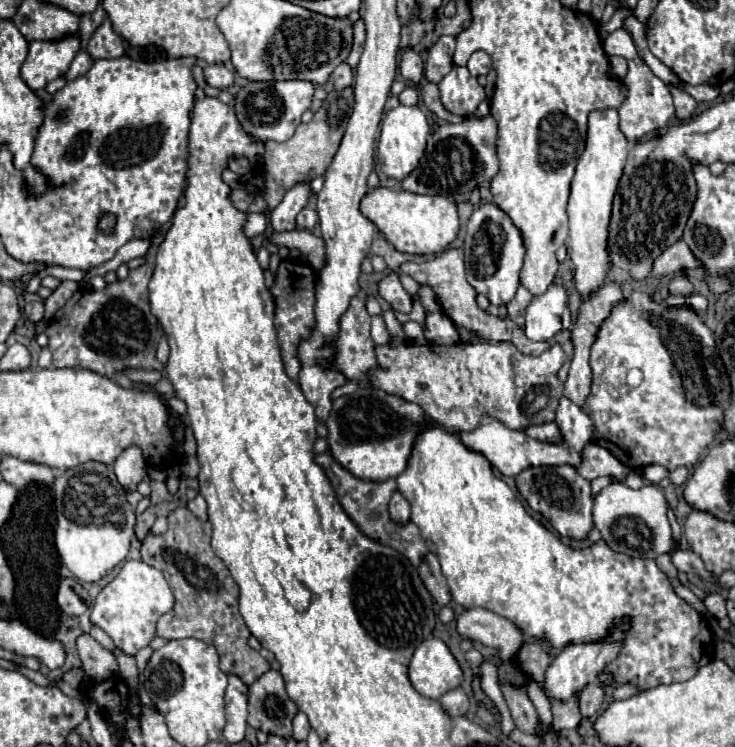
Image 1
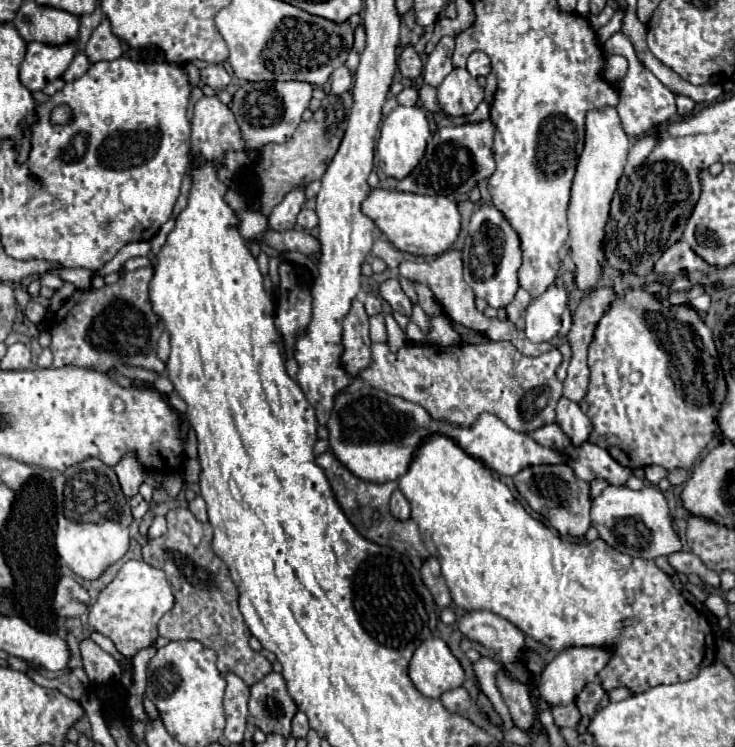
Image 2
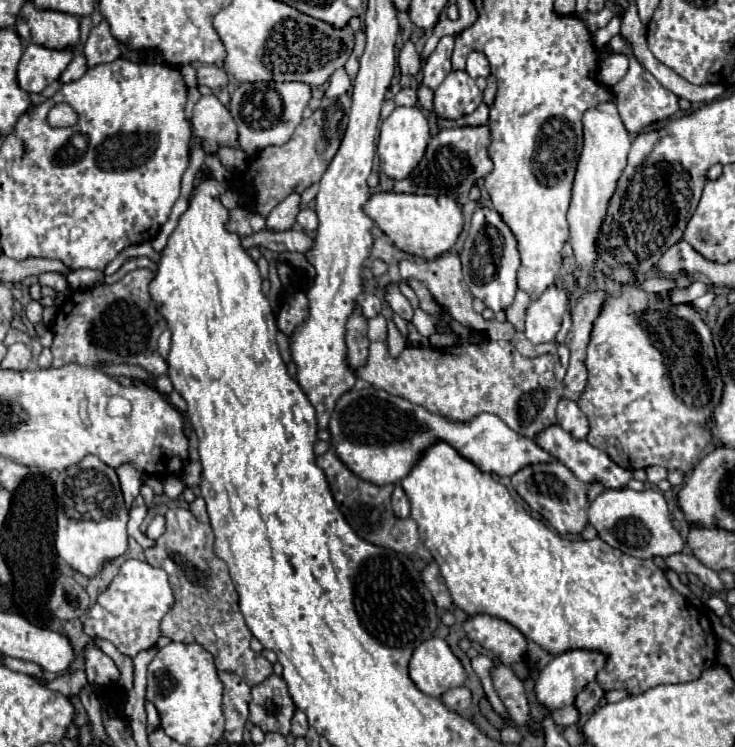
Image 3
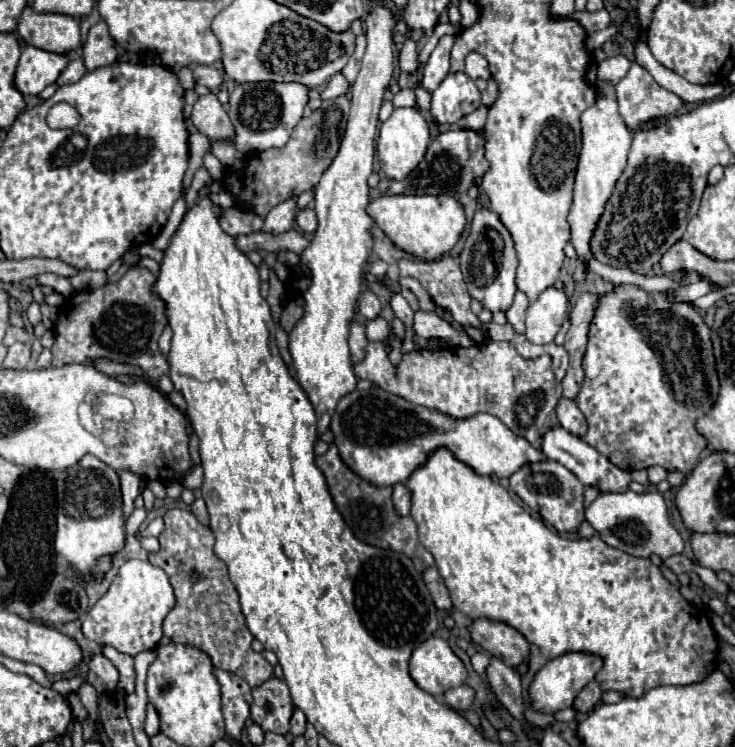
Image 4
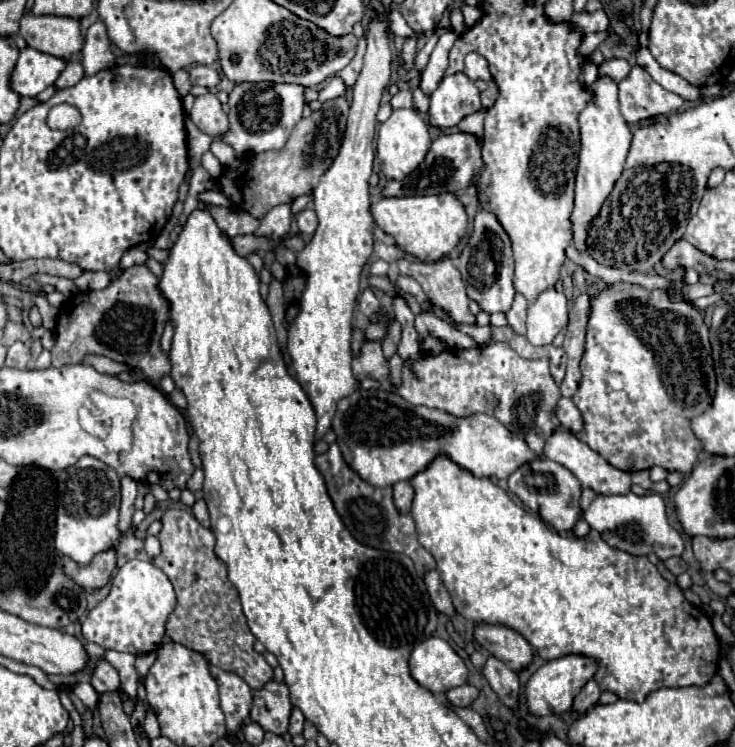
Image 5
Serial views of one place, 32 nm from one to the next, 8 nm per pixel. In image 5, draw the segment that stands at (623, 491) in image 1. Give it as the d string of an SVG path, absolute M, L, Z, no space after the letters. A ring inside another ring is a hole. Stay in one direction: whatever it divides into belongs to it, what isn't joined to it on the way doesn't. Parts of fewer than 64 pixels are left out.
M624 494L624 496L596 496L590 508L582 516L590 528L598 530L600 536L614 548L624 550L634 556L648 554L650 550L656 552L658 558L666 560L672 556L680 556L684 552L684 542L680 534L668 524L666 520L666 510L664 510L664 500L658 494L646 494L646 496L636 496L636 494Z

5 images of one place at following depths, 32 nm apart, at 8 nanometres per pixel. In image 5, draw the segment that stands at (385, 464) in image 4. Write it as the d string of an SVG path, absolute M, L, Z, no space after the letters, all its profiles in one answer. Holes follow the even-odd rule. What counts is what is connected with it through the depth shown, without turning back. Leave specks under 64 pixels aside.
M384 388L356 390L352 396L342 398L332 428L348 466L372 486L392 486L400 480L412 480L440 454L452 458L452 462L476 478L496 476L498 480L508 478L516 468L538 458L524 440L510 434L494 416L470 414L458 418L444 410L414 406Z

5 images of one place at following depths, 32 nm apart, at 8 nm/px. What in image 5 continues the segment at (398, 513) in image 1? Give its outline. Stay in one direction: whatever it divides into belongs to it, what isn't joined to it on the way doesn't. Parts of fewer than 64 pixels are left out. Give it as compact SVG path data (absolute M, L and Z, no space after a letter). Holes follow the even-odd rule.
M396 482L394 484L394 502L396 502L398 510L406 514L412 506L412 500L414 500L414 490L412 490L410 482Z

